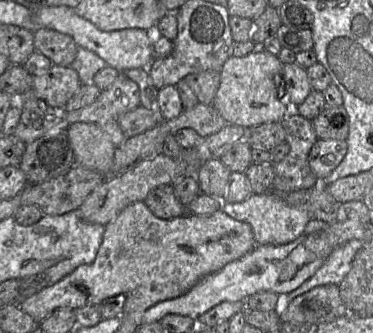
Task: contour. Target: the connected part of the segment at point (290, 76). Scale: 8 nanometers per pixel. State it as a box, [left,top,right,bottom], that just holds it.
[280,63,313,105]

